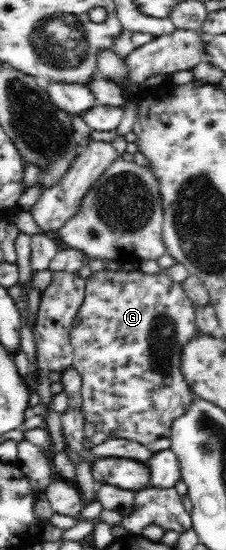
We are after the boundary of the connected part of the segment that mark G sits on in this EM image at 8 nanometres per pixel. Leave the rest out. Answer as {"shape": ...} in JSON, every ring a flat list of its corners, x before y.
{"shape":[[136,267,131,272,120,269,94,272,86,279,85,300,71,331,73,367,82,377,85,420,108,439,128,439,143,444,153,453,171,448,171,424,194,400,180,365,182,348,199,333,195,306,182,284,174,282,167,271,145,274]]}

